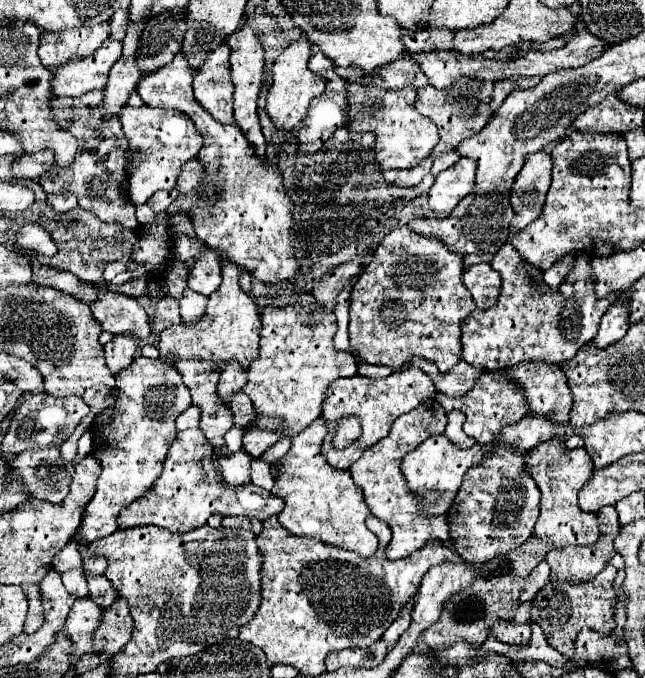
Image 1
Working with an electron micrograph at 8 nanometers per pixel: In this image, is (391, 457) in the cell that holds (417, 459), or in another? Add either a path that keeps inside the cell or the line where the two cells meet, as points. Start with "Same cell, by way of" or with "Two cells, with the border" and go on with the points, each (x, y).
Two cells, with the border (445, 434), (431, 435), (428, 439), (425, 439), (403, 459), (401, 467), (409, 489), (422, 501), (424, 514), (426, 516), (446, 514)

